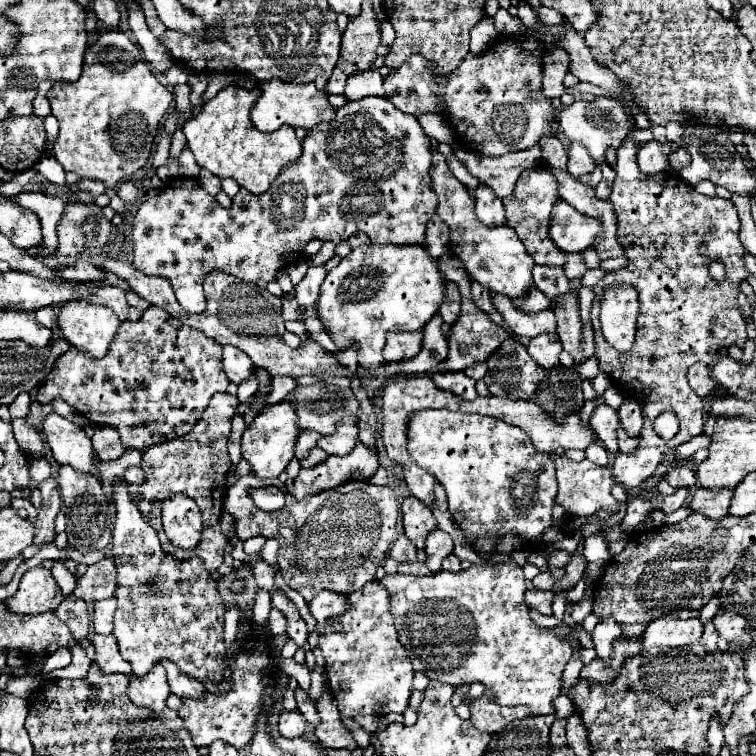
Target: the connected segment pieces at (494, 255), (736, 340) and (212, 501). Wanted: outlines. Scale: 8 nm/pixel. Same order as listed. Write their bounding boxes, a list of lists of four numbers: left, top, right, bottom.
[[431,148,535,298],[591,138,749,488],[129,392,237,574]]

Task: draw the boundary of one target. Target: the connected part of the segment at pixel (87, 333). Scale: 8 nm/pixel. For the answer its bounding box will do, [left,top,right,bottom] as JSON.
[57,300,121,358]

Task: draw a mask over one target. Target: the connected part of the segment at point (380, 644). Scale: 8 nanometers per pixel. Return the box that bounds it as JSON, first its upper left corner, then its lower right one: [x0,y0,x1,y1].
[319,578,415,718]

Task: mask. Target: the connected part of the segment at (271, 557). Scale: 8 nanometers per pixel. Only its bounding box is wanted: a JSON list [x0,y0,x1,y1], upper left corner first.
[261,540,279,566]

